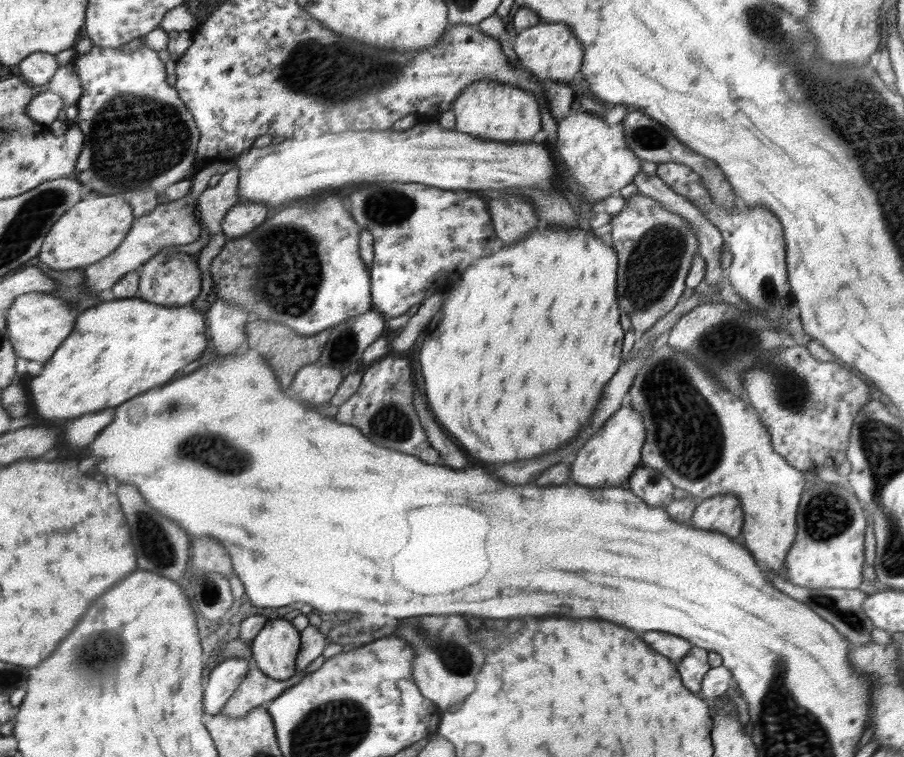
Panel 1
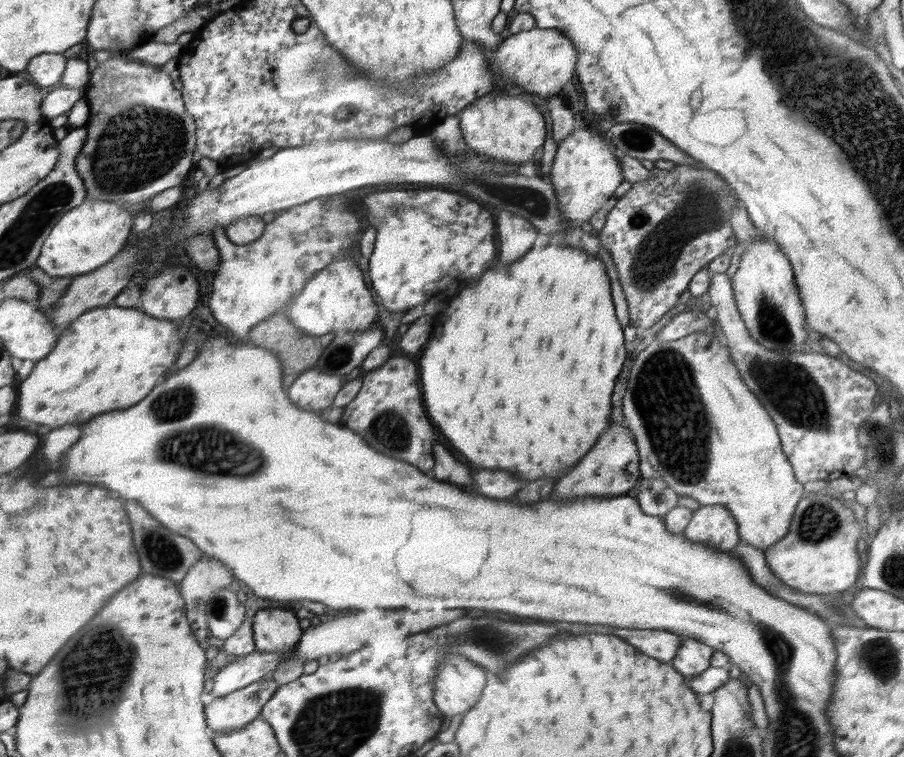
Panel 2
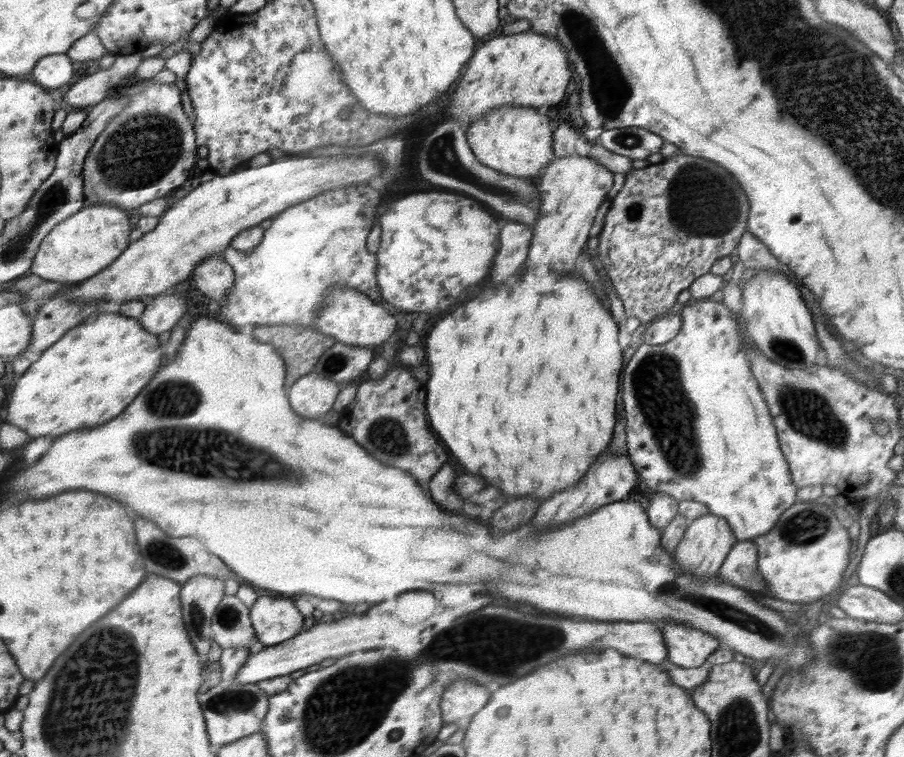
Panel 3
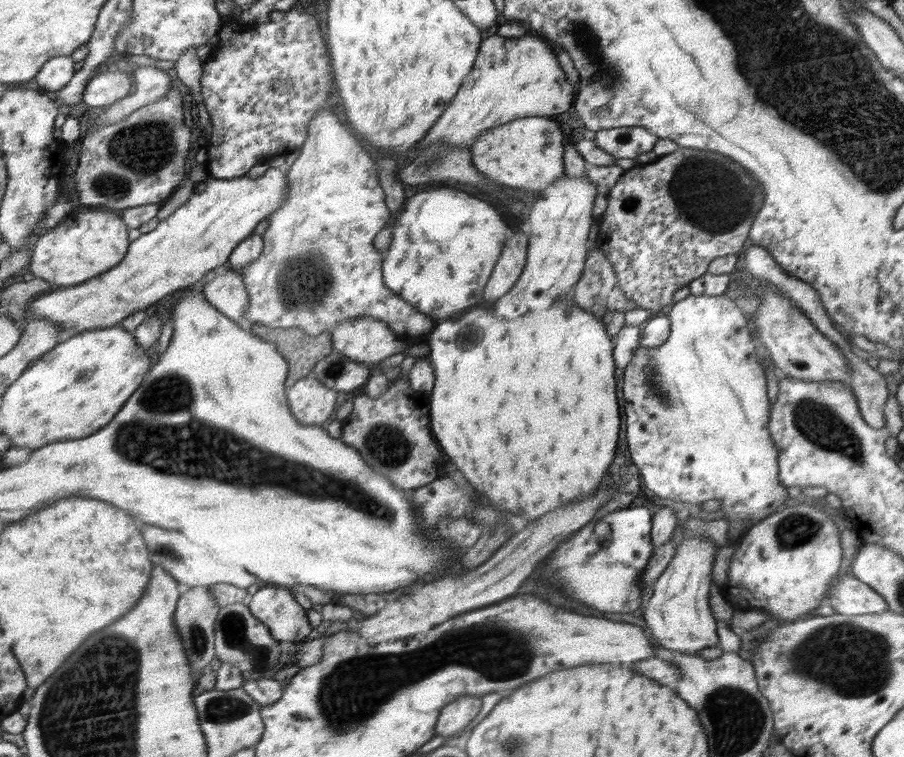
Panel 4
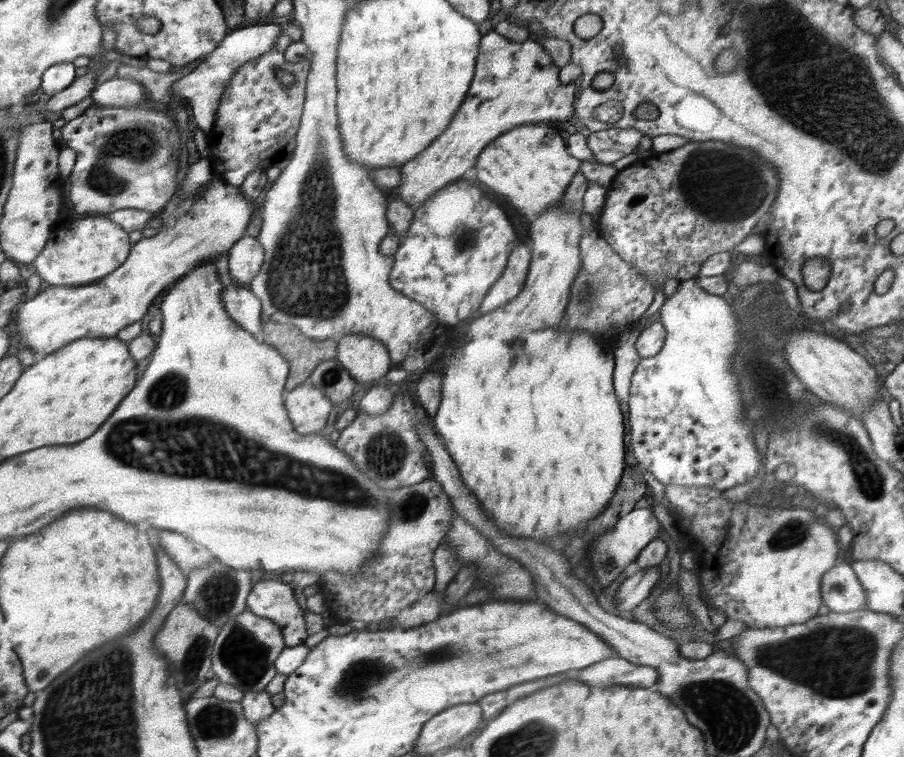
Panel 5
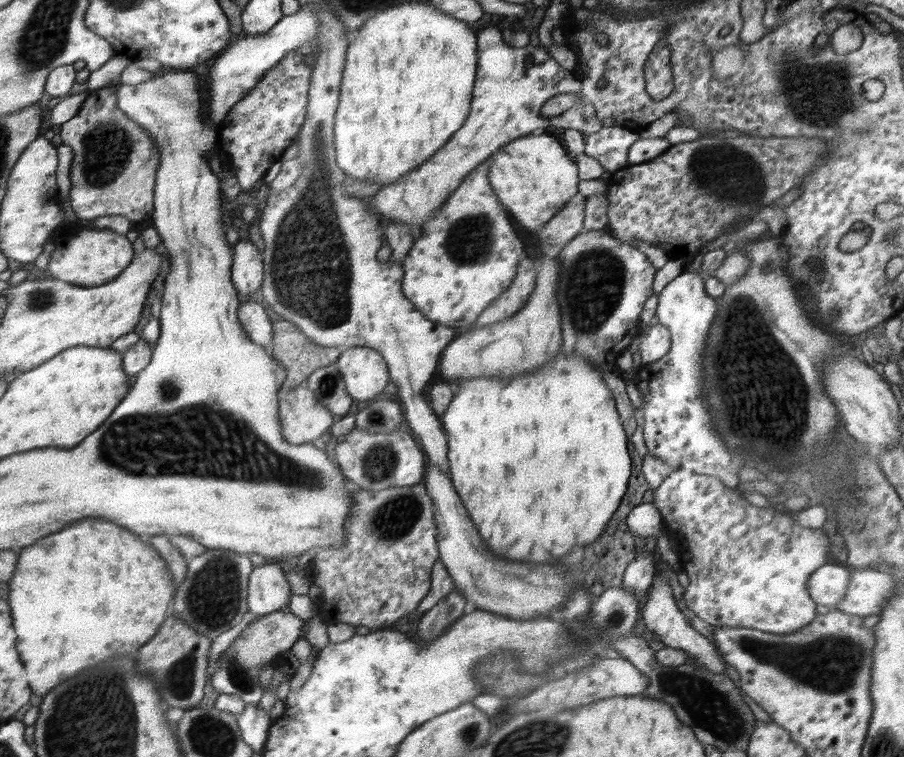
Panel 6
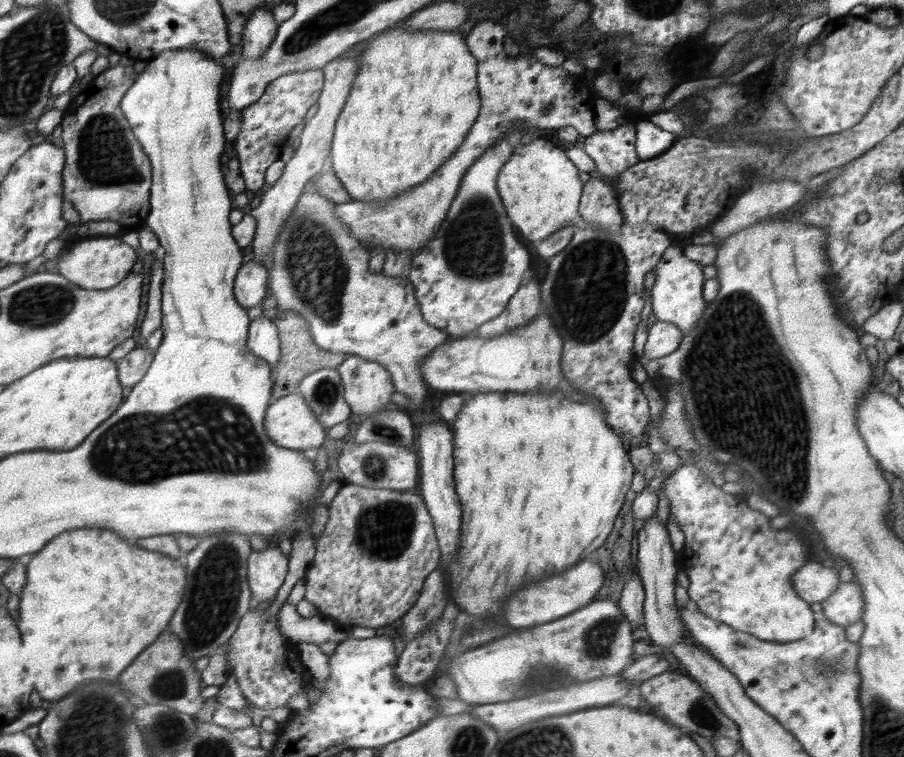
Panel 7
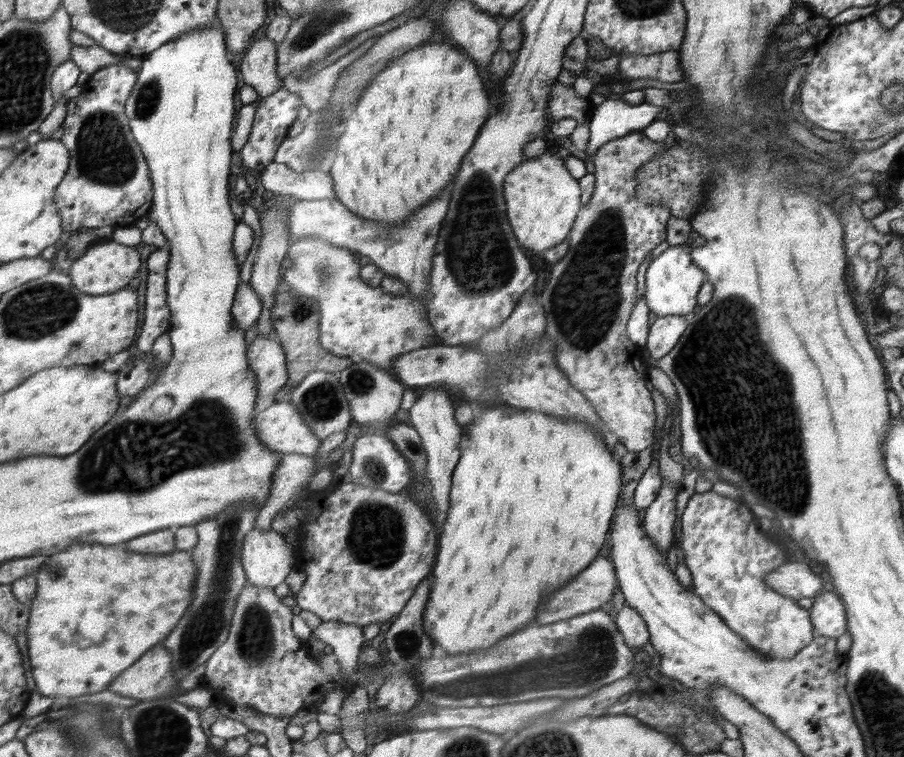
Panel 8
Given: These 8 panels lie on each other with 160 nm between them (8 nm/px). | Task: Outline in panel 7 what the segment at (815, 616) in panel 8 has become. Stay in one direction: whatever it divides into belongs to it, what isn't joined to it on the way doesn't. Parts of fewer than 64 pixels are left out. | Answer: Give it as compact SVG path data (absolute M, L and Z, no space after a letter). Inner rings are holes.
M852 581L840 583L822 602L824 618L838 626L850 626L858 621L864 610L860 585Z

